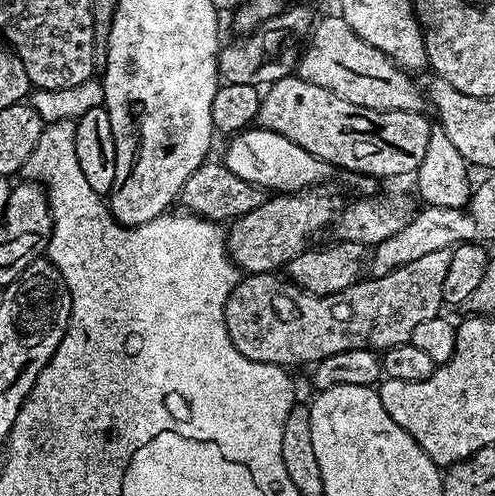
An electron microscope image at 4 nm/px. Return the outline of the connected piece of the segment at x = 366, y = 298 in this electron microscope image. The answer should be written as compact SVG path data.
M450 250L425 253L425 257L409 261L409 265L401 265L384 275L368 278L368 283L354 283L352 287L347 287L335 295L311 295L274 271L256 275L244 274L238 285L229 293L227 304L223 307L223 320L241 357L249 357L249 361L258 363L271 363L284 369L299 367L302 363L314 365L333 353L345 353L345 349L374 349L382 353L388 347L411 342L413 329L417 329L421 321L434 319L442 312L439 310L444 310L443 285L445 273L449 269L450 256Z

